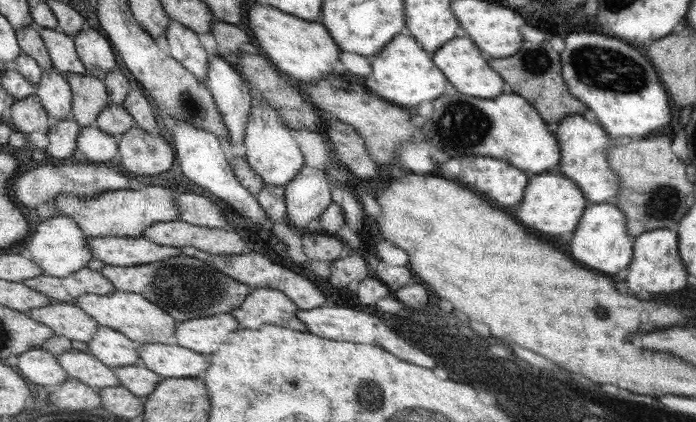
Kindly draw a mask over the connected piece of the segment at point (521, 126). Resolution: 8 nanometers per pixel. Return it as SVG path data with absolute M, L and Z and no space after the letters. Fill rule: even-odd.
M446 92L446 96L439 96L432 102L434 110L430 118L420 126L424 140L428 140L434 148L444 150L448 156L488 156L498 160L509 161L516 168L528 173L529 176L546 172L553 172L561 159L562 149L558 147L558 136L548 130L537 108L523 96L512 92L502 93L494 100L480 100L459 92Z

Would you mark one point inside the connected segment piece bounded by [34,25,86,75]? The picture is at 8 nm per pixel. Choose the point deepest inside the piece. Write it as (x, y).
(61, 47)

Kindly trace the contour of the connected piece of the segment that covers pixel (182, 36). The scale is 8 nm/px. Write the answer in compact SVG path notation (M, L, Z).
M171 18L165 34L168 48L170 48L170 56L176 58L180 64L185 65L198 80L204 81L207 78L210 64L206 62L208 52L200 46L198 34L186 25L171 20Z

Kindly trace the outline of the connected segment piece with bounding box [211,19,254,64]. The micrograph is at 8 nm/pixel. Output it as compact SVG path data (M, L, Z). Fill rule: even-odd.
M214 19L211 22L211 33L216 40L216 50L230 64L237 64L241 55L240 44L254 43L254 39L242 26L228 24L226 21Z

